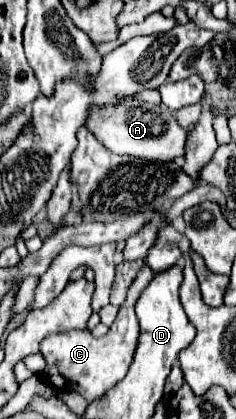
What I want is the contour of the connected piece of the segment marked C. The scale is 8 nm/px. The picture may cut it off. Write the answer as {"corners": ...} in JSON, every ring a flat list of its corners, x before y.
{"corners":[[143,266,133,284,127,290,127,298,119,308,119,314,115,322,111,324,109,332,103,338,93,338,89,330,73,330,69,334,51,334,51,338,45,338,41,344,41,354,47,360,45,368,45,378,59,390,71,390,79,392,85,400,95,402,101,400,117,382,121,382,127,374,127,368,133,360,133,354,137,350,137,340,139,340,139,322,135,314,135,302,145,290,145,286,153,280,153,270,149,266]]}

